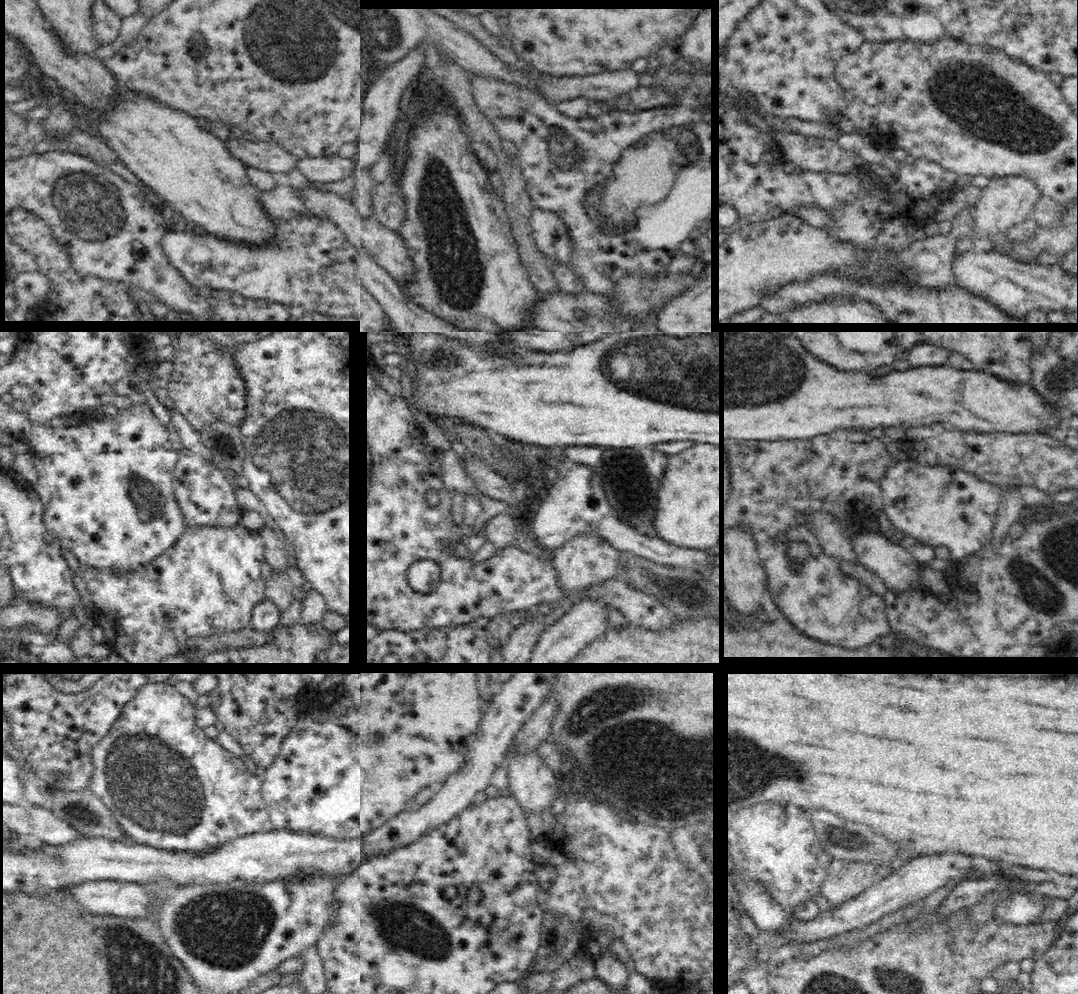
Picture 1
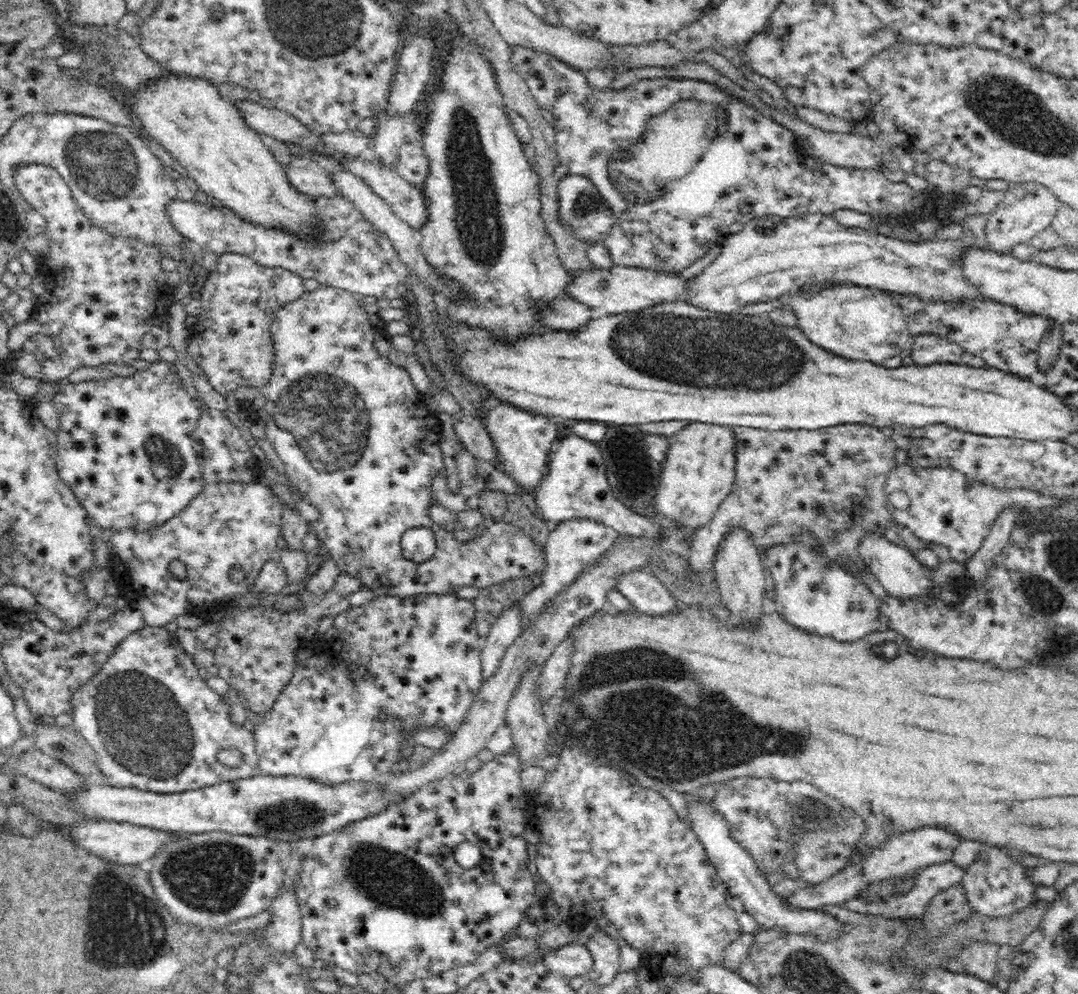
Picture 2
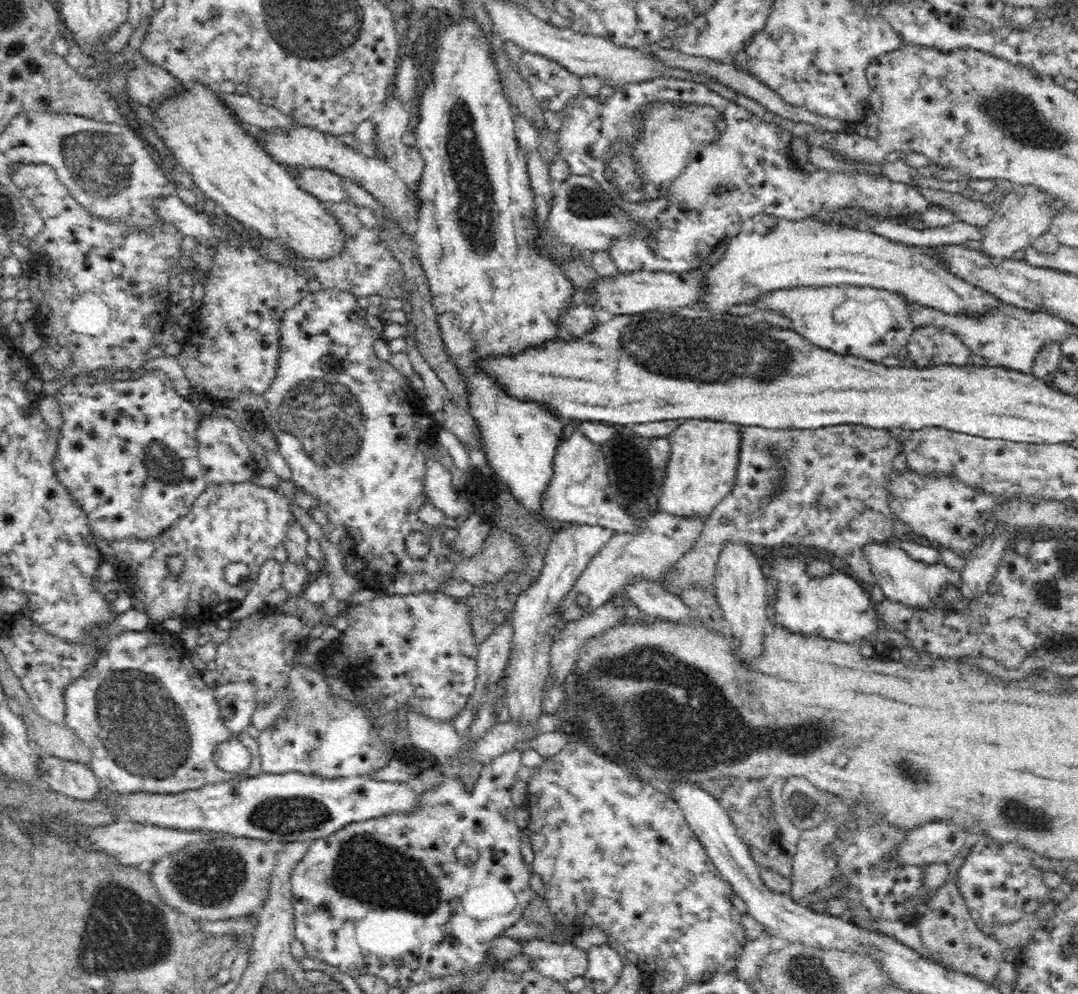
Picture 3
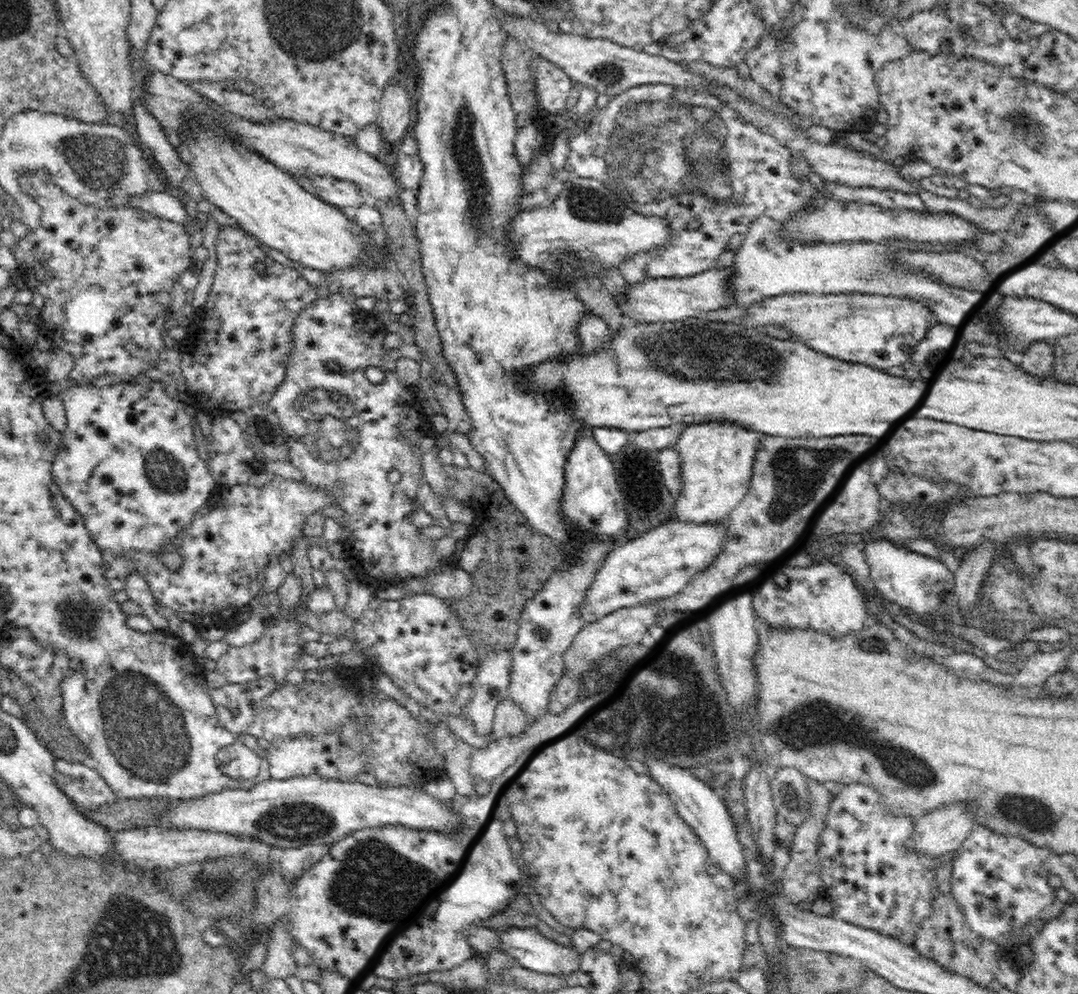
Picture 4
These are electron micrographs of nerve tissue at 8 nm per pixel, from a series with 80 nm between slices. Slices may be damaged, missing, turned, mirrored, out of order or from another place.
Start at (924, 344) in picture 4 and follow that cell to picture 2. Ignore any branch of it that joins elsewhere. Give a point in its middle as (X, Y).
(927, 350)

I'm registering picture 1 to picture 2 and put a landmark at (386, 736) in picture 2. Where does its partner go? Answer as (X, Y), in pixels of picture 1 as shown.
(386, 781)

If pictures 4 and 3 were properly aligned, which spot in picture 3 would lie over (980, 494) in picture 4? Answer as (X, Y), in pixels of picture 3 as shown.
(988, 502)

